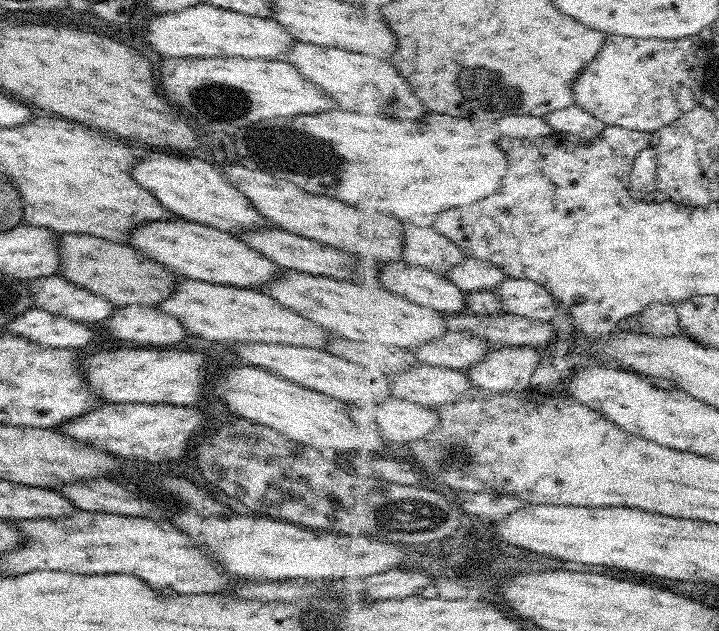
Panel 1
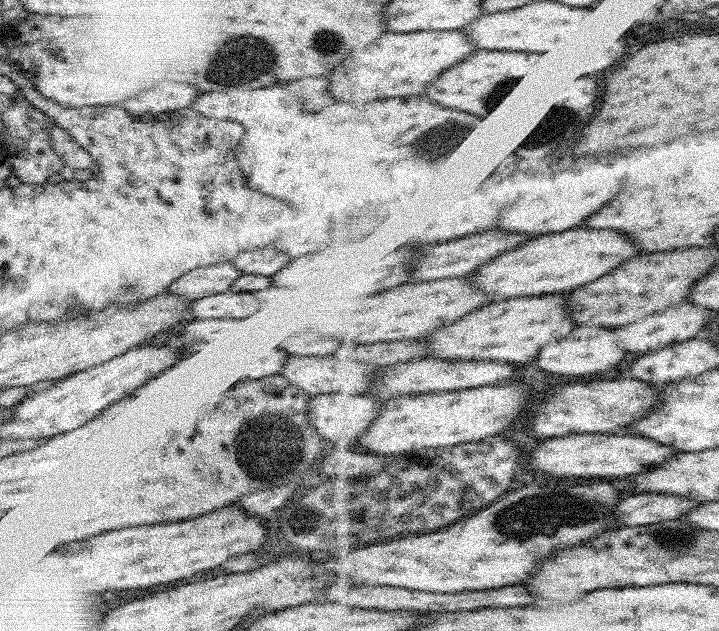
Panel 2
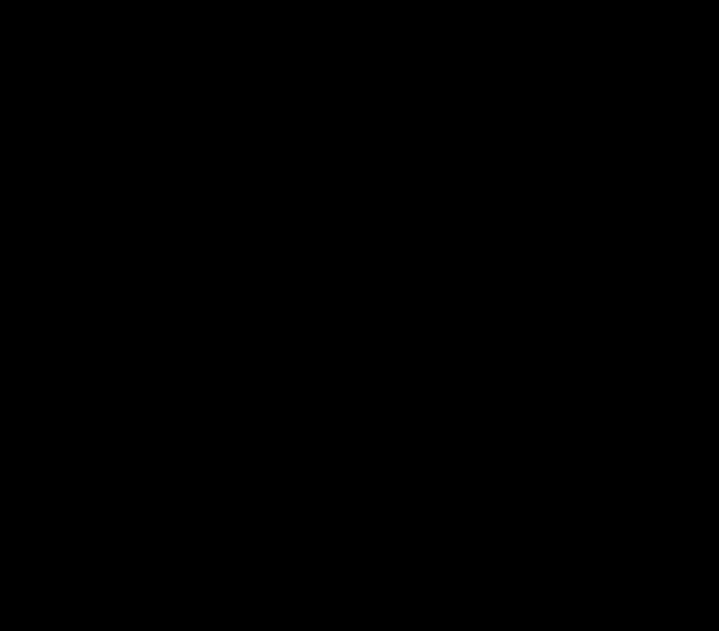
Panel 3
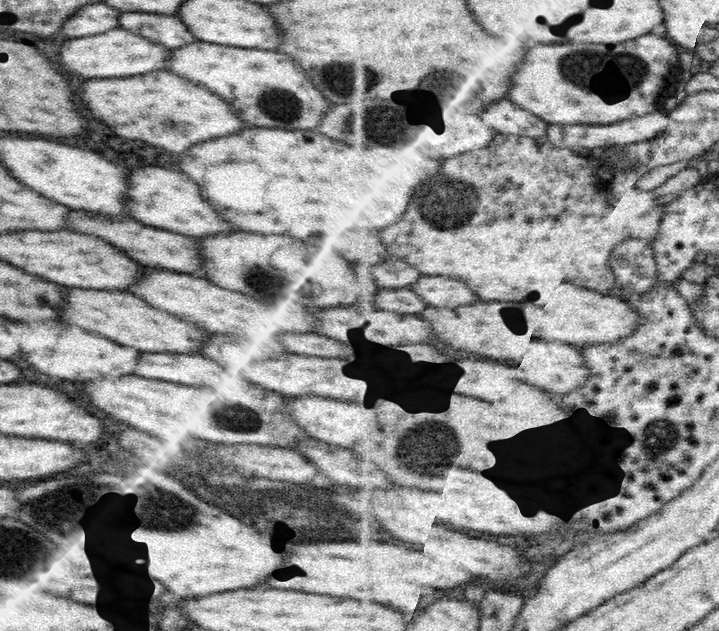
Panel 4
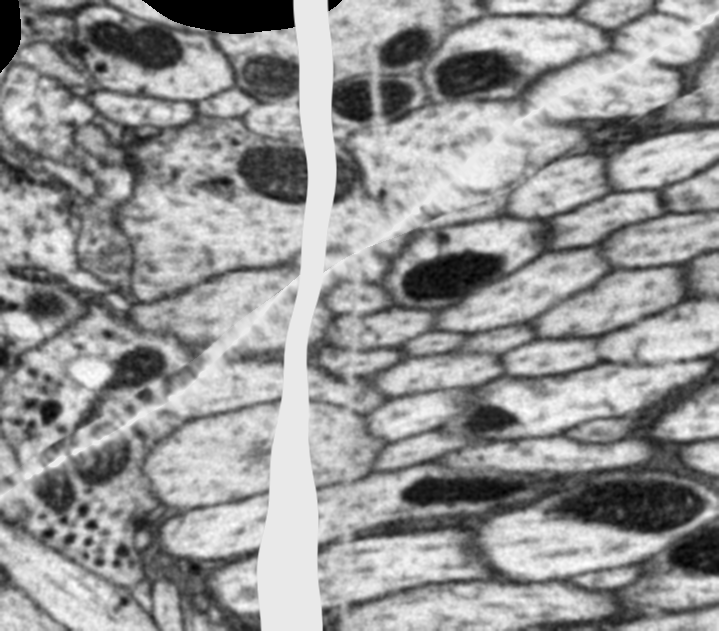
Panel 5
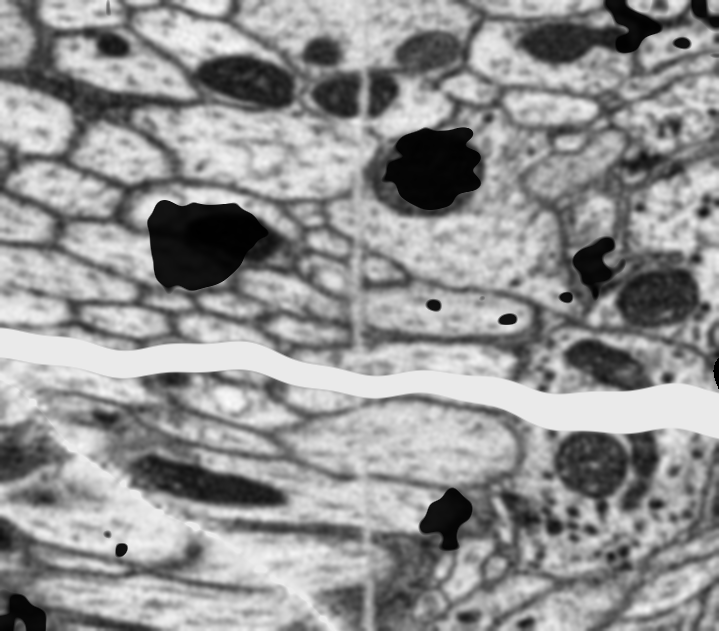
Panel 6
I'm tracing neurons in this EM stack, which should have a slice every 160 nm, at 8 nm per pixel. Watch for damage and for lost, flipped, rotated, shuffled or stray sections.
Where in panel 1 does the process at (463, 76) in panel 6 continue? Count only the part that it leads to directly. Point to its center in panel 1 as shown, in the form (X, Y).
(576, 120)

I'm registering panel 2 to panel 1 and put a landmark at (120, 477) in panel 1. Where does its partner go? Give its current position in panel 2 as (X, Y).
(583, 497)

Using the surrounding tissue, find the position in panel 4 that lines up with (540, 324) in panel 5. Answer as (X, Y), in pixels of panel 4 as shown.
(166, 331)

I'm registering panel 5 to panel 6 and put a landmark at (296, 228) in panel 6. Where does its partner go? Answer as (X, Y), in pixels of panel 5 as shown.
(418, 259)

